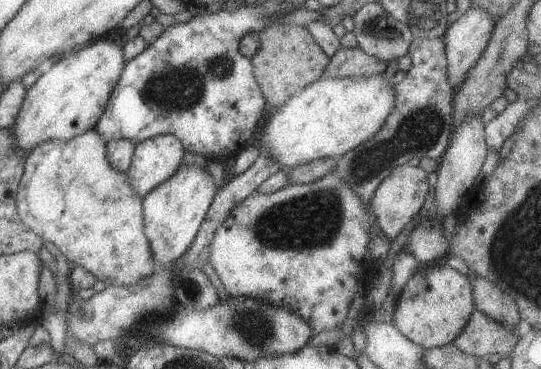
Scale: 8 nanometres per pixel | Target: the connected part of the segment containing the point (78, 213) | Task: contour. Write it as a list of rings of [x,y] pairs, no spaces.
[[[93,129],[68,142],[49,140],[36,145],[26,157],[16,204],[21,221],[43,241],[54,243],[69,261],[90,271],[106,286],[128,286],[151,275],[157,267],[144,232],[142,201],[126,172],[112,166],[106,141]]]

